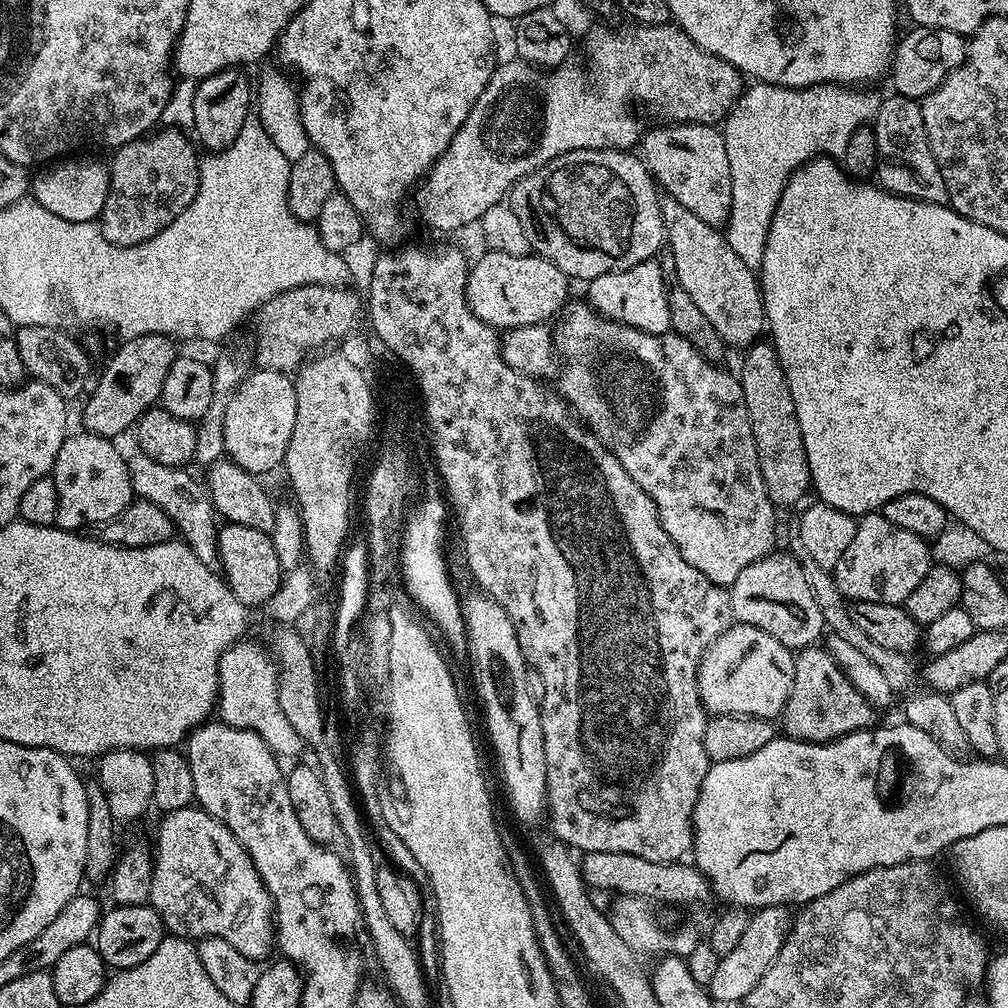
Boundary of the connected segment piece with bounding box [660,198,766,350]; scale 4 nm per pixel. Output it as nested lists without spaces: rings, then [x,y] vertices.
[[[661,199],[660,213],[664,219],[666,247],[674,254],[676,277],[682,290],[686,290],[698,310],[706,314],[725,345],[732,347],[733,344],[744,350],[757,343],[766,332],[764,296],[760,293],[757,273],[734,254],[727,235],[717,225],[702,222],[702,218],[690,214],[682,202]]]

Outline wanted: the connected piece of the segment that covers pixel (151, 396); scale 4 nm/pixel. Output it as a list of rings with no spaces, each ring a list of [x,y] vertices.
[[[142,334],[123,341],[119,346],[121,348],[109,358],[108,365],[101,370],[100,377],[98,372],[83,401],[83,431],[109,438],[117,438],[128,427],[129,431],[159,401],[162,382],[166,382],[166,374],[170,374],[170,366],[178,355],[177,341],[162,334]]]

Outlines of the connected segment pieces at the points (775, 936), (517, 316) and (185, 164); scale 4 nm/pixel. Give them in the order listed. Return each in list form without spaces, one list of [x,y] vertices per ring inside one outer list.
[[[777,906],[757,908],[749,915],[746,934],[742,934],[741,941],[738,942],[738,946],[734,946],[734,950],[730,950],[730,954],[721,956],[715,961],[716,969],[713,970],[712,977],[706,980],[706,987],[717,1005],[732,1004],[735,1000],[736,1003],[742,1002],[746,994],[750,994],[750,990],[758,986],[762,974],[770,970],[776,955],[780,953],[781,946],[784,945],[784,940],[788,937],[790,927],[788,912],[787,907]]]
[[[491,250],[483,254],[485,256],[468,269],[464,293],[473,314],[491,328],[507,330],[531,324],[548,324],[569,303],[570,277],[558,270],[554,262],[535,254],[515,256]]]
[[[171,126],[163,130],[165,132],[153,131],[115,149],[113,156],[116,157],[110,160],[110,190],[106,194],[106,206],[100,211],[98,223],[104,237],[120,248],[138,246],[154,238],[154,234],[170,226],[170,222],[174,222],[174,218],[182,214],[182,210],[186,210],[190,202],[194,202],[194,194],[200,185],[200,166],[198,155],[192,149],[193,141],[187,131]]]

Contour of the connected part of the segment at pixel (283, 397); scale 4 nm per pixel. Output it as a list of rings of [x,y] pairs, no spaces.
[[[269,368],[249,371],[247,378],[233,390],[226,406],[222,434],[224,435],[224,451],[227,459],[257,478],[263,477],[263,472],[279,469],[284,463],[286,446],[290,446],[290,436],[294,434],[294,420],[297,414],[296,385],[291,375],[275,372]]]

